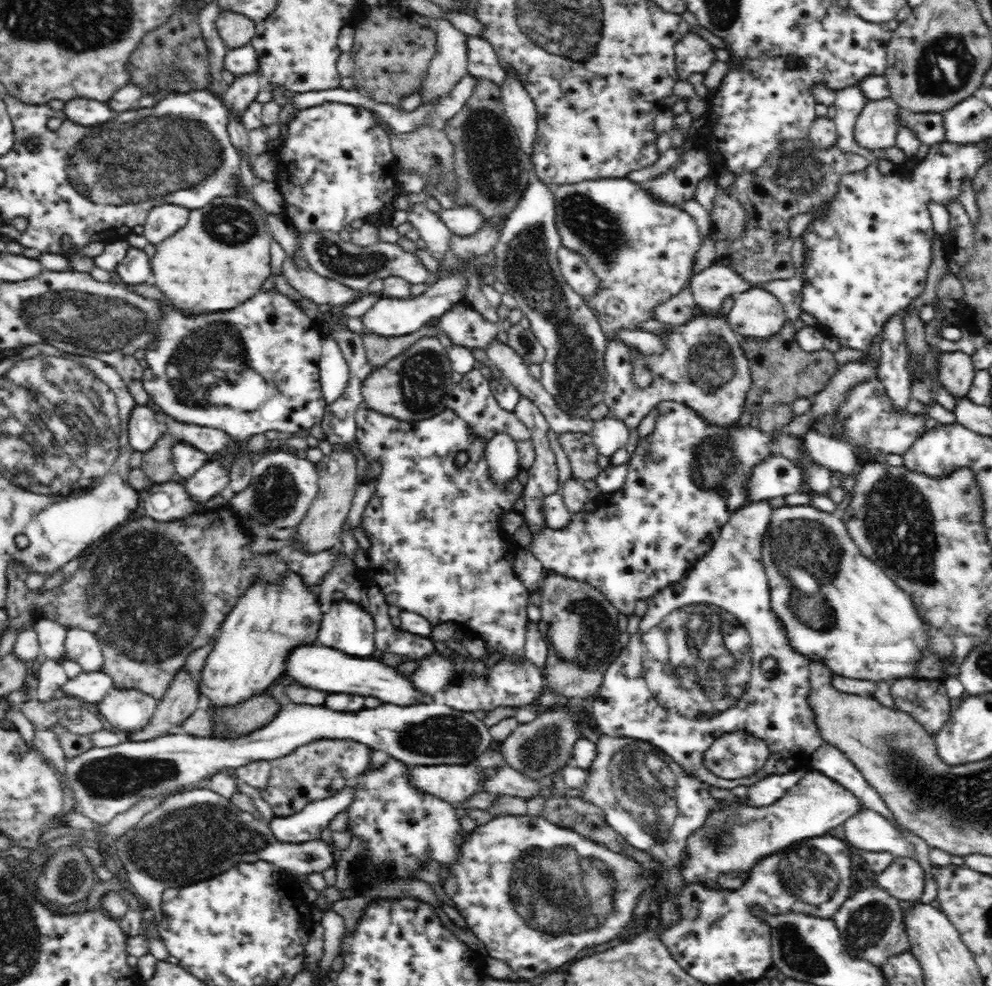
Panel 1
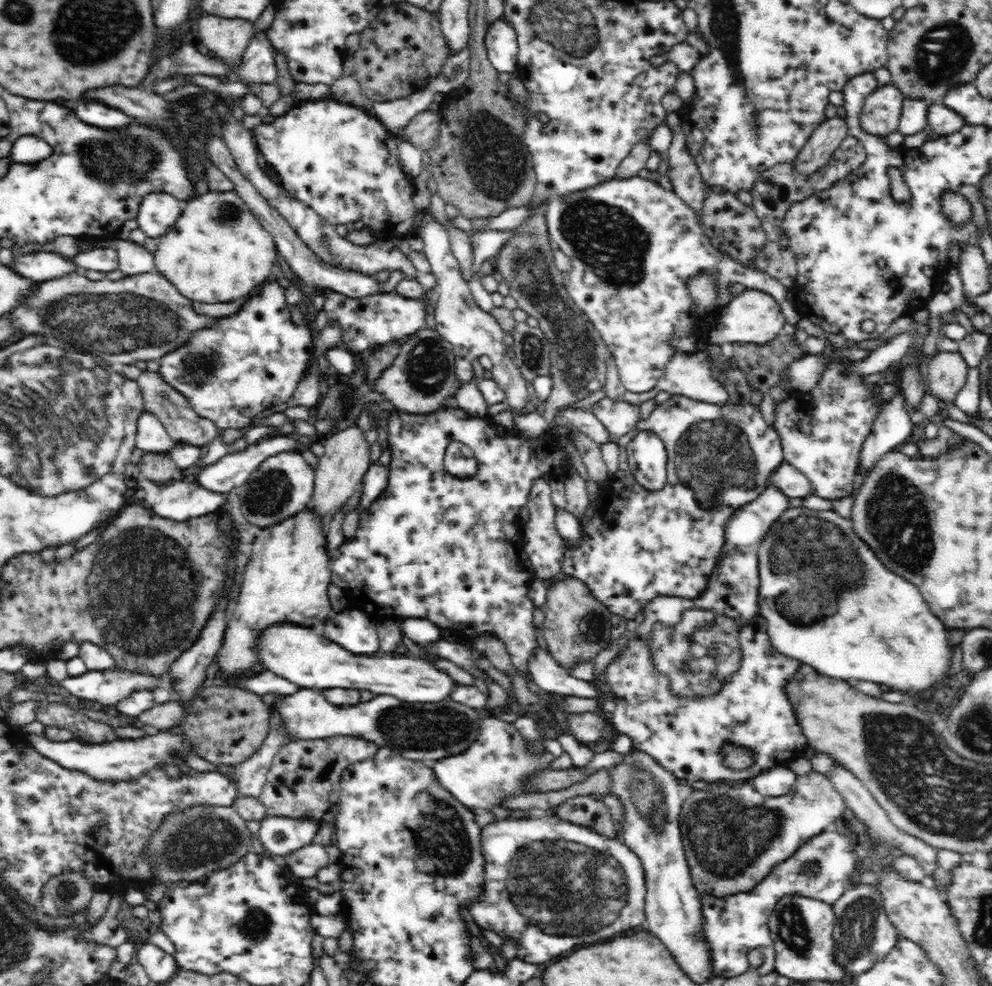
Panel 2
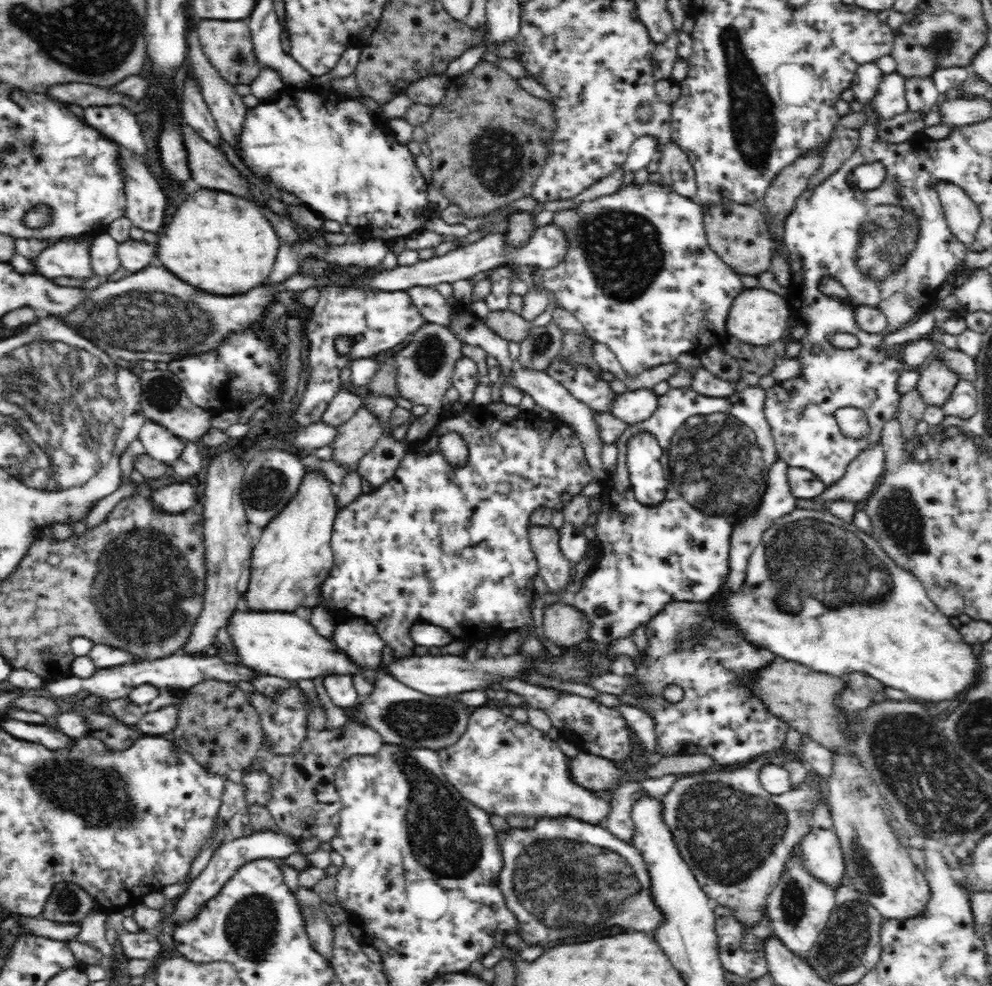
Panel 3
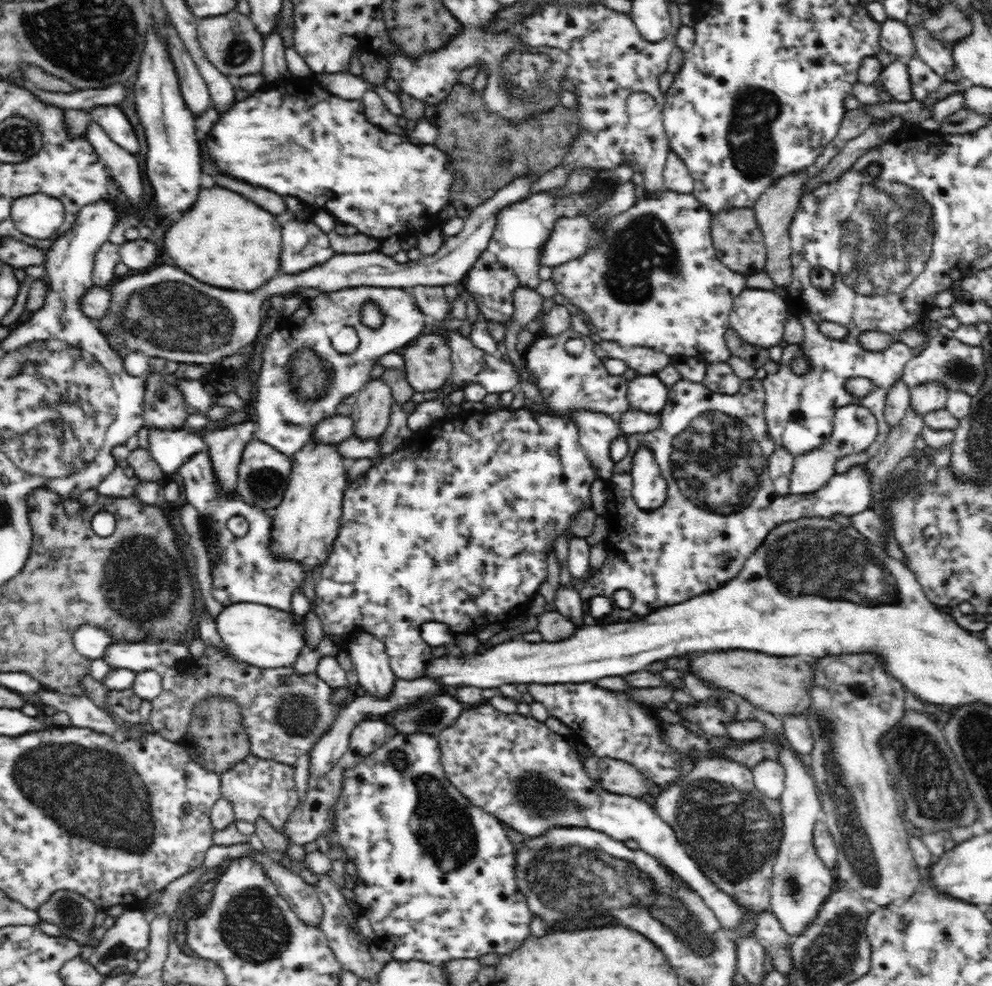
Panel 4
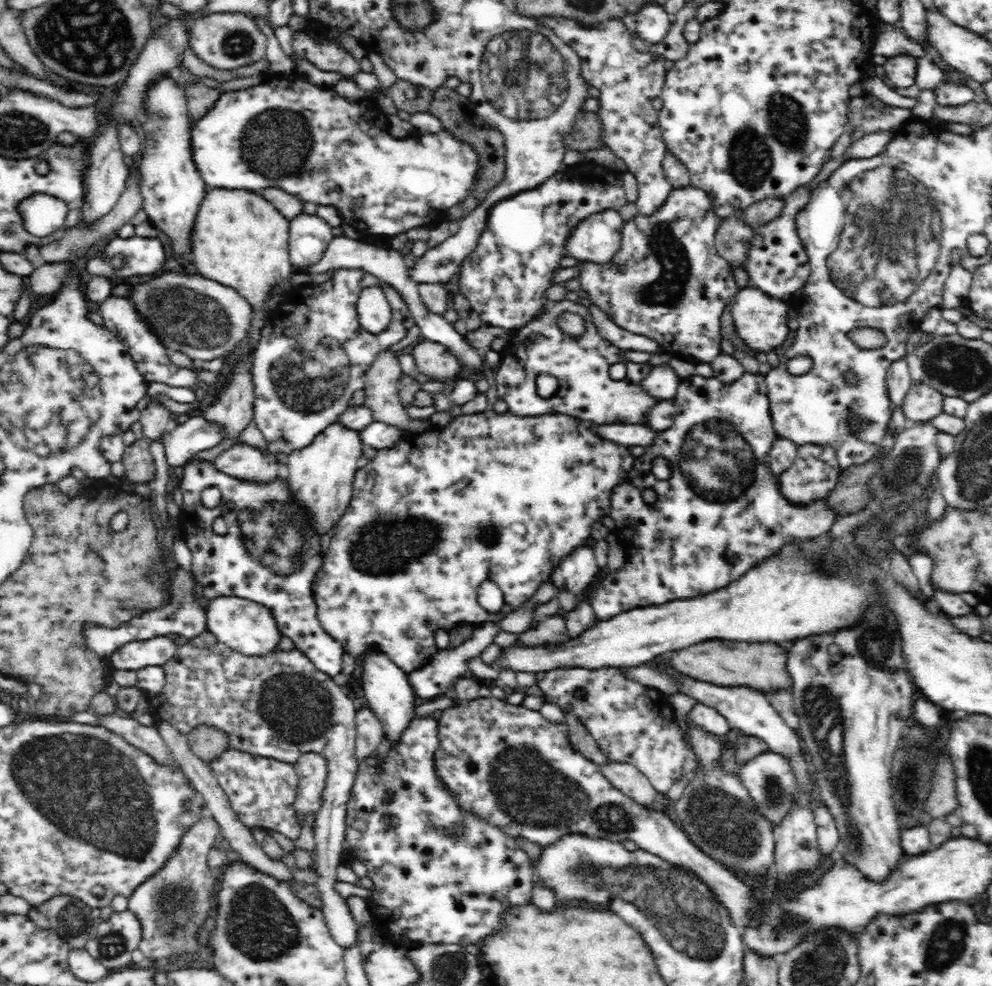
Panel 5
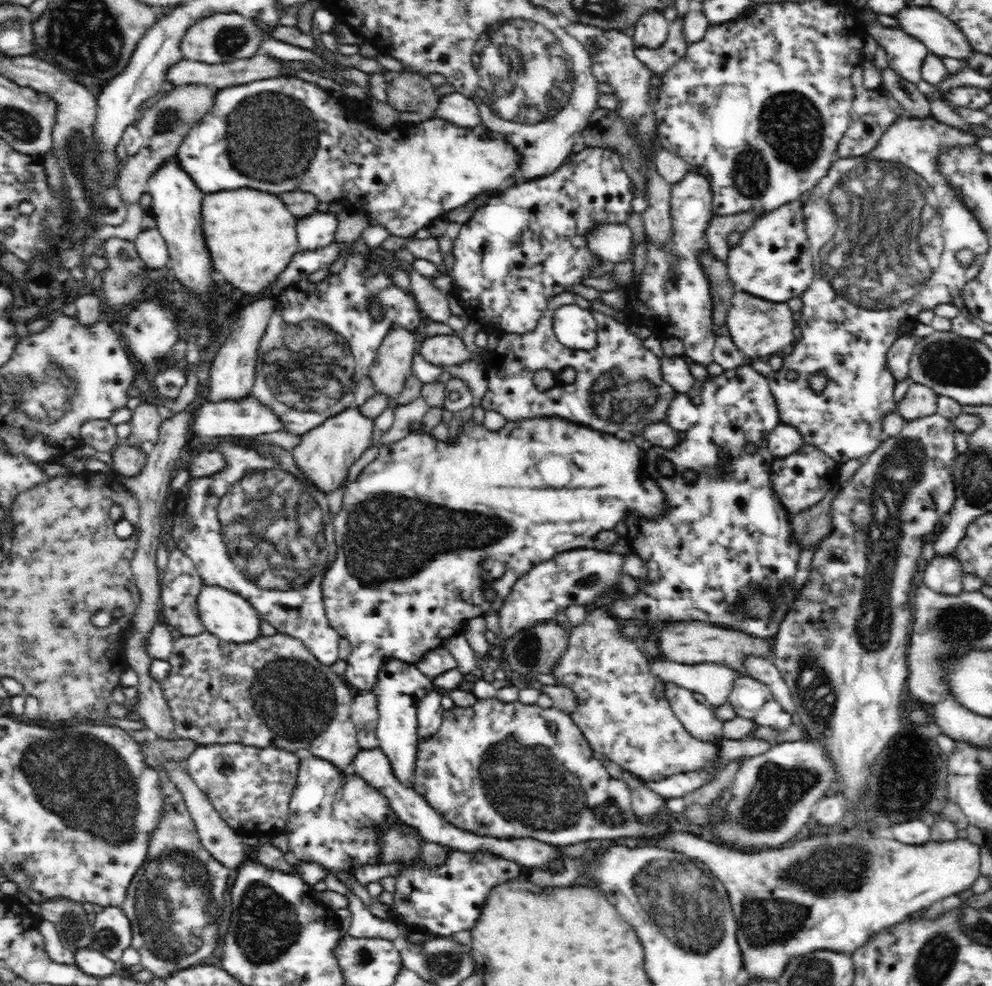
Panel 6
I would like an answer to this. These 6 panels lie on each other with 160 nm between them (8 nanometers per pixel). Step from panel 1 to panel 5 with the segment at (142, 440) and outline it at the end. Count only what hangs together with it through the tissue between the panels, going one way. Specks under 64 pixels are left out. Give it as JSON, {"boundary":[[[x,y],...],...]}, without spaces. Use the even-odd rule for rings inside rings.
{"boundary":[[[203,416],[190,417],[184,424],[174,424],[159,439],[164,446],[167,464],[171,467],[184,467],[196,454],[202,452],[202,450],[214,448],[224,438],[220,430],[221,428],[217,424],[207,422]]]}

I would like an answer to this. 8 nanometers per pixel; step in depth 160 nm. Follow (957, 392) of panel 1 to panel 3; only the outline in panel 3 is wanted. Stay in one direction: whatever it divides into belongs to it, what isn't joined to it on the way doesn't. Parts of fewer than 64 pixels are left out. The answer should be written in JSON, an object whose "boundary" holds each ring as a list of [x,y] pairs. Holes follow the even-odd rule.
{"boundary":[[[936,354],[922,368],[919,368],[920,378],[917,382],[918,392],[928,405],[941,407],[952,394],[959,376],[952,372],[943,362],[942,355]]]}

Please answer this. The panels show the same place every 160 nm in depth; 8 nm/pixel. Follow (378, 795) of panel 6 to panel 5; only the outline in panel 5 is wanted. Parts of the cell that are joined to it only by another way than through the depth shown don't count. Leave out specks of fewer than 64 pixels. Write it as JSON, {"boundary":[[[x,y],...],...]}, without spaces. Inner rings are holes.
{"boundary":[[[305,753],[293,765],[299,779],[298,794],[295,795],[295,817],[298,821],[313,821],[321,806],[327,782],[327,760],[322,754]]]}

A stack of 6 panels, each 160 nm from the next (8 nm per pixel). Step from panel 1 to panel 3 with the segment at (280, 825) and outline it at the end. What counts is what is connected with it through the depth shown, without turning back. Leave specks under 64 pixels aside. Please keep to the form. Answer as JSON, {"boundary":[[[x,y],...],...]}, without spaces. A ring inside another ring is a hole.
{"boundary":[[[278,828],[274,831],[272,829],[258,831],[251,836],[246,836],[246,838],[224,840],[213,852],[209,862],[200,874],[191,881],[188,889],[179,896],[174,913],[167,918],[168,922],[178,922],[178,920],[192,918],[203,907],[204,902],[213,898],[222,889],[222,885],[240,866],[244,866],[244,864],[254,859],[265,858],[276,861],[286,858],[295,852],[300,852],[300,842],[301,840],[283,834]]]}

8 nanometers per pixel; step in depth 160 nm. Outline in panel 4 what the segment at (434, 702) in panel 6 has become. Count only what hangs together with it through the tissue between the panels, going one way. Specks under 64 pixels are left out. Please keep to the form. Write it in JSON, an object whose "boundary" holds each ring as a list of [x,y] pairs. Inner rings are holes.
{"boundary":[[[425,732],[414,734],[395,734],[378,750],[366,756],[353,768],[347,769],[341,781],[342,789],[338,804],[335,806],[337,822],[336,843],[346,854],[346,858],[356,865],[357,874],[353,875],[355,902],[361,914],[370,920],[374,931],[371,942],[389,952],[392,959],[417,960],[433,965],[444,964],[452,959],[480,958],[485,954],[505,955],[518,950],[519,946],[530,936],[530,923],[533,916],[526,905],[525,896],[517,886],[516,846],[508,838],[507,830],[498,820],[479,806],[474,806],[446,778],[441,762],[441,750],[437,738]]]}

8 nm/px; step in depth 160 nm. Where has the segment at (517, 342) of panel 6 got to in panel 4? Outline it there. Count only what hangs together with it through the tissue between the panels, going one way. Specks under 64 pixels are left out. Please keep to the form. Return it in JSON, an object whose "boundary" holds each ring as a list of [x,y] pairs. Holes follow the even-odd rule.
{"boundary":[[[577,327],[567,328],[558,338],[538,338],[528,352],[524,352],[525,367],[531,376],[538,378],[538,388],[544,396],[544,402],[548,406],[548,412],[566,416],[568,410],[575,409],[592,410],[610,416],[620,416],[631,411],[628,394],[626,394],[628,381],[622,376],[610,376],[606,372],[604,363],[597,358],[593,351],[594,344],[590,340],[590,334]],[[579,338],[585,342],[585,349],[580,356],[571,356],[565,349],[565,344]]]}

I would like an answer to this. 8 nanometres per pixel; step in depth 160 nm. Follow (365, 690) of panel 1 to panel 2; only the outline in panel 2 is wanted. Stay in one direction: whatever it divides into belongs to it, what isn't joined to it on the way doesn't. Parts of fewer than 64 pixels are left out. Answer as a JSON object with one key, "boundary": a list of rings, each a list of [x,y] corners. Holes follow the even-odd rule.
{"boundary":[[[285,623],[274,625],[264,630],[260,638],[260,650],[256,650],[256,656],[260,656],[260,662],[271,673],[293,682],[301,688],[324,690],[329,688],[345,688],[356,690],[369,690],[376,695],[394,695],[402,702],[411,703],[436,703],[448,698],[452,688],[456,686],[452,678],[440,670],[436,670],[430,662],[420,658],[378,658],[376,655],[352,654],[339,644],[330,641],[318,628],[309,628]]]}

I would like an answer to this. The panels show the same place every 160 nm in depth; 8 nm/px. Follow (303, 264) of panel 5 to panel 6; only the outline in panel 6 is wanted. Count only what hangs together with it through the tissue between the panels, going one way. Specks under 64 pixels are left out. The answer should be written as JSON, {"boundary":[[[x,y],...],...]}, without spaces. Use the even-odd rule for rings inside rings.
{"boundary":[[[319,211],[298,220],[298,248],[316,250],[334,242],[334,232],[338,226],[337,216]]]}

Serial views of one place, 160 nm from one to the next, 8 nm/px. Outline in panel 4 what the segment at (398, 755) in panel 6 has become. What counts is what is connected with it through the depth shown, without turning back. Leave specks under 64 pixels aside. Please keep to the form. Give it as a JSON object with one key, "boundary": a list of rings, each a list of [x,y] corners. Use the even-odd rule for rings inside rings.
{"boundary":[[[357,633],[346,639],[347,653],[356,670],[359,684],[371,697],[385,700],[393,690],[394,677],[385,645],[378,637]]]}

